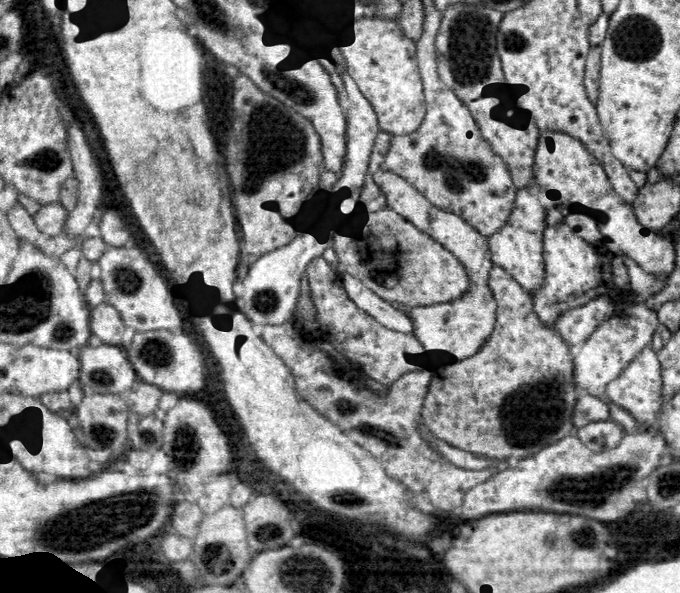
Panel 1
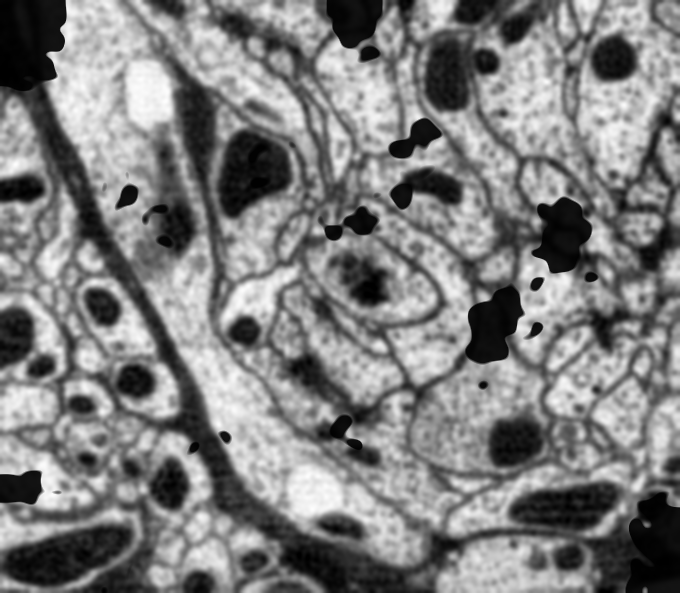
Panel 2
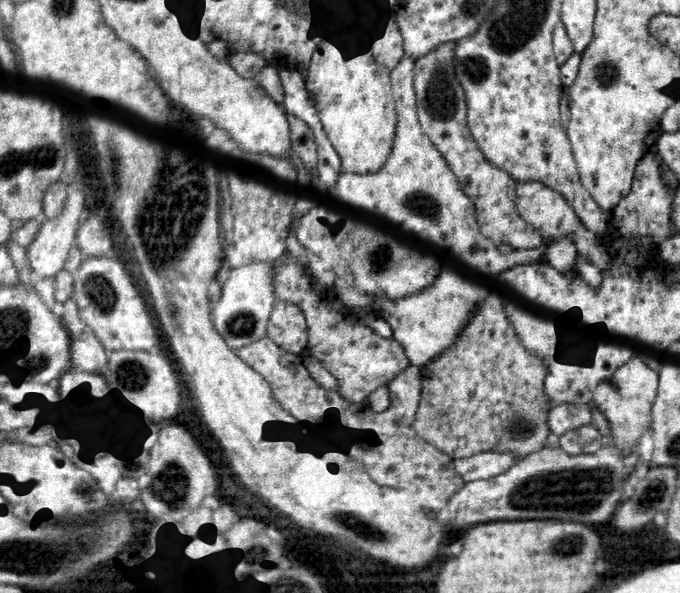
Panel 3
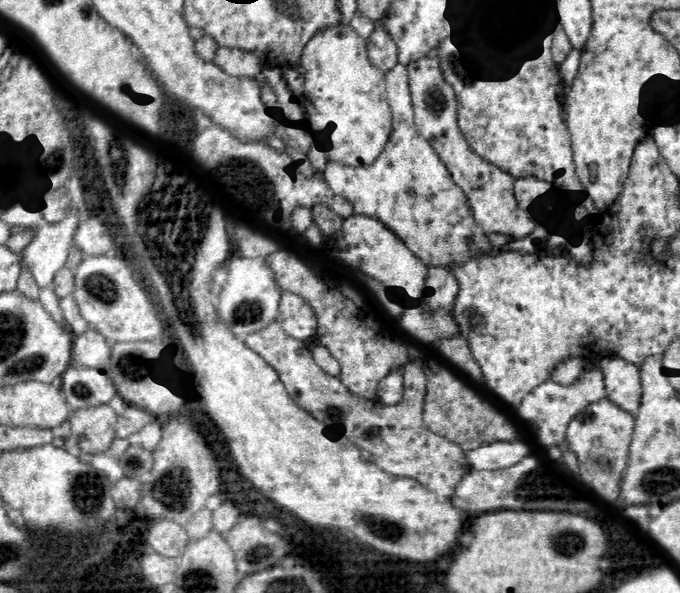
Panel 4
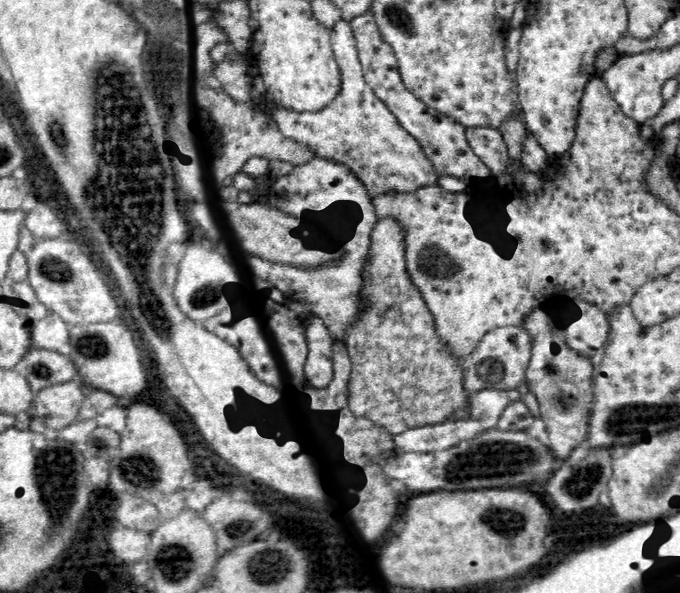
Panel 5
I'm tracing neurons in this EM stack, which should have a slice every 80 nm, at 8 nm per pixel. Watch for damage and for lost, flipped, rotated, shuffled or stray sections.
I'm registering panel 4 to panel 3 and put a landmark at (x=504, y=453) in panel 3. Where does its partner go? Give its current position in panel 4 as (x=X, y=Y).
(x=514, y=447)

